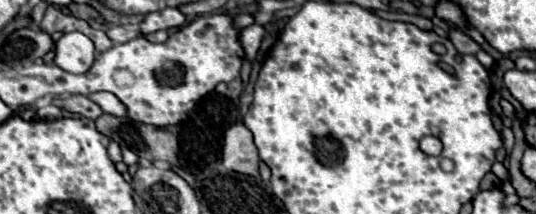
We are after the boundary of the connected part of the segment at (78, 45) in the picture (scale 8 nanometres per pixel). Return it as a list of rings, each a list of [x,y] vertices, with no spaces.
[[[70,32],[64,34],[56,44],[54,44],[54,64],[60,66],[62,70],[82,74],[86,72],[96,58],[94,44],[88,36],[82,32]]]

